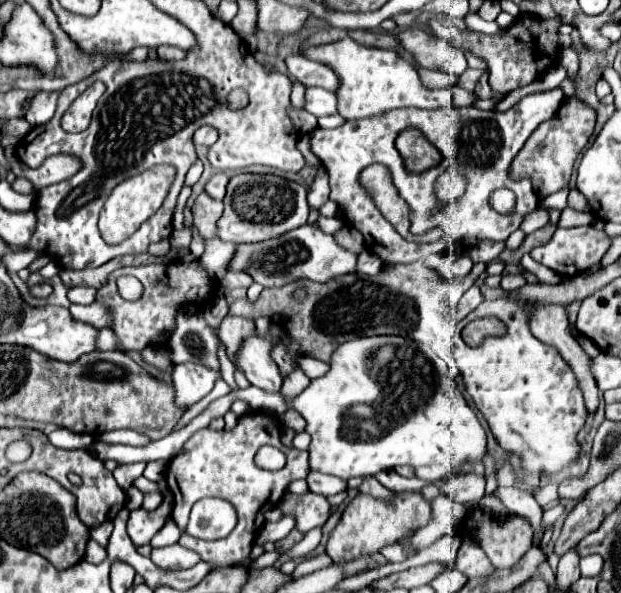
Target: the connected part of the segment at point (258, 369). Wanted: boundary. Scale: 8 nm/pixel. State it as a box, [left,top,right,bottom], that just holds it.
[236,339,282,393]

